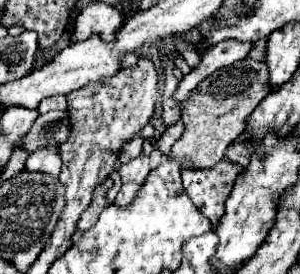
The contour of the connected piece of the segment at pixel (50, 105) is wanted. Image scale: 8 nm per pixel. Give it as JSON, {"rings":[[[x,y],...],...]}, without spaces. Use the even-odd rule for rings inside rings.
{"rings":[[[49,97],[47,101],[43,101],[43,105],[39,105],[39,113],[47,113],[51,109],[61,109],[65,111],[67,109],[67,99],[65,97]]]}

